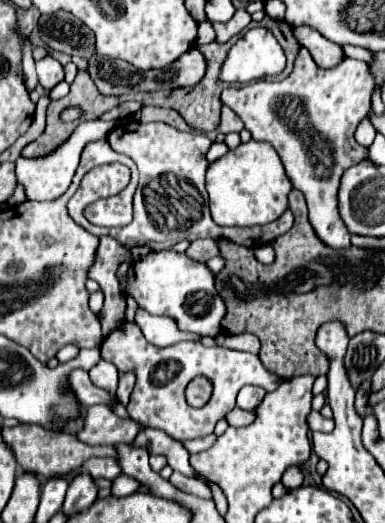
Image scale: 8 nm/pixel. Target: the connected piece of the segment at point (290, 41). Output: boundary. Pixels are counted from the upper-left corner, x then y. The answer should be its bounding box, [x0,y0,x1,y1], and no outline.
[260,17,300,71]

